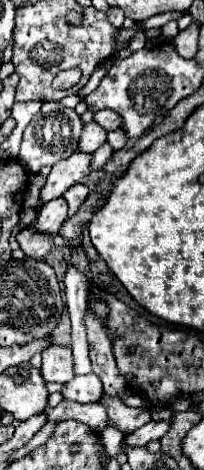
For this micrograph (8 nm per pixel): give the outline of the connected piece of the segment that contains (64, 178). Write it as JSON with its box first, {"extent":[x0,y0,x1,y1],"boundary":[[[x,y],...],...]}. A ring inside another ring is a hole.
{"extent":[40,152,92,204],"boundary":[[[74,152],[70,154],[70,158],[56,162],[52,166],[52,172],[46,178],[46,184],[40,190],[40,202],[46,204],[52,198],[62,196],[70,186],[84,182],[86,176],[90,174],[90,160],[92,160],[92,154]]]}

